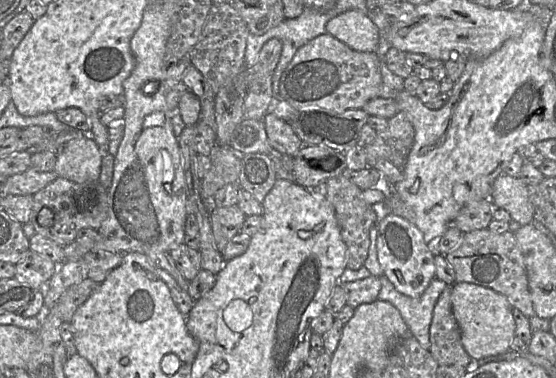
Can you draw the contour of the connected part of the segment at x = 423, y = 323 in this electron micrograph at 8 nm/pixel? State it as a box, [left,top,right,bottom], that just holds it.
[378,276,447,350]

